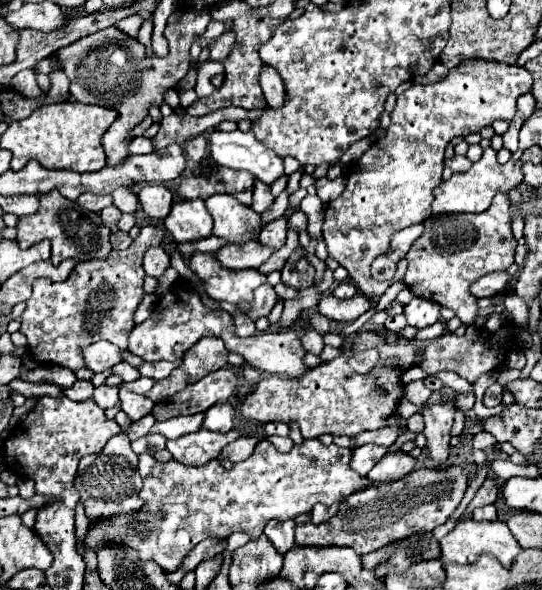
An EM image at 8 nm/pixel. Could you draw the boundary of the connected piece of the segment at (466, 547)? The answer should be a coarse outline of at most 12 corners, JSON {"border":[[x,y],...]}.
{"border":[[501,520],[459,524],[441,540],[441,562],[491,554],[503,566],[519,542]]}

